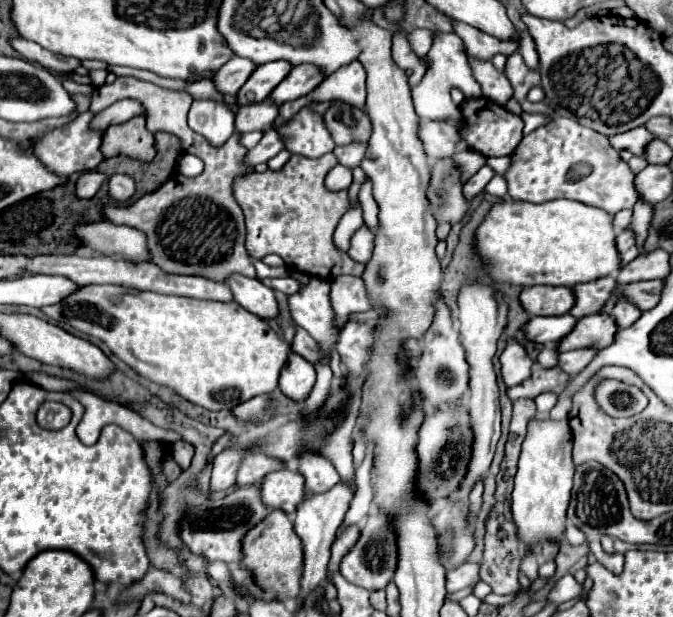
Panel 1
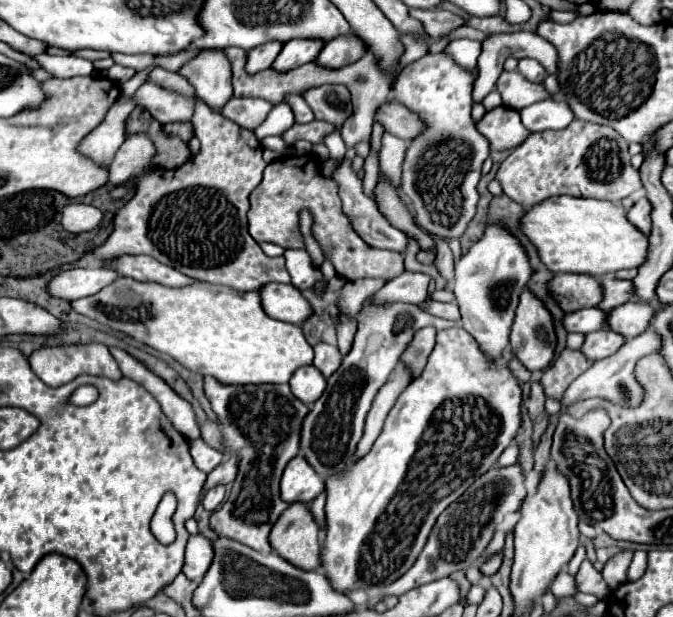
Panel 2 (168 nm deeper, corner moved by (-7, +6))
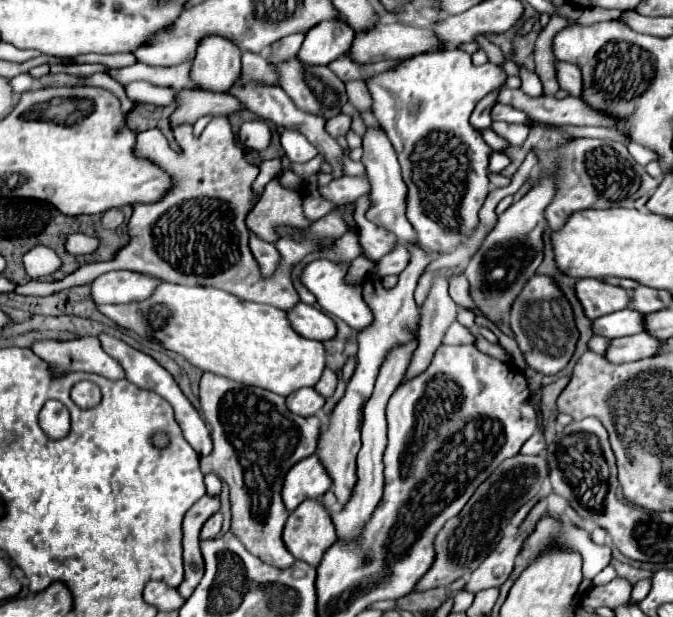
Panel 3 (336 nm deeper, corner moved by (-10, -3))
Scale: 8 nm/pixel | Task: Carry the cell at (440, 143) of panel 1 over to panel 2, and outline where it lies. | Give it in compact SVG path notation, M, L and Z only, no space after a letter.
M385 103L375 119L379 123L383 123L385 131L393 133L395 137L401 137L403 141L411 143L411 139L415 139L415 135L423 135L423 129L427 123L423 123L423 119L419 119L419 115L407 107L403 107L403 103Z

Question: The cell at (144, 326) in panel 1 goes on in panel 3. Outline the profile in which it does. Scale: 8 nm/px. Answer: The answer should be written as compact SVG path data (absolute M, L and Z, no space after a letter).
M164 282L144 302L98 306L98 310L118 326L142 338L150 336L162 342L166 350L182 354L204 372L216 372L250 386L266 388L274 394L288 396L298 388L314 388L326 368L324 344L298 336L284 310L240 300L224 290Z

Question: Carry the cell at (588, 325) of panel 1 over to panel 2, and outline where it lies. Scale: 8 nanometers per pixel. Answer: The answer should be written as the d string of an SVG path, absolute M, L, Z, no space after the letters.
M625 303L623 307L615 307L607 313L607 327L611 331L619 331L625 339L637 337L643 333L655 315L655 307L649 303Z

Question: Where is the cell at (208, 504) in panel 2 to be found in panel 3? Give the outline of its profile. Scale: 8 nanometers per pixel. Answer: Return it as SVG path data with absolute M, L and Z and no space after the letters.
M216 512L214 516L210 516L206 520L206 524L204 524L202 532L200 532L200 540L212 540L212 538L216 538L216 534L220 532L220 526L222 526L222 514Z

